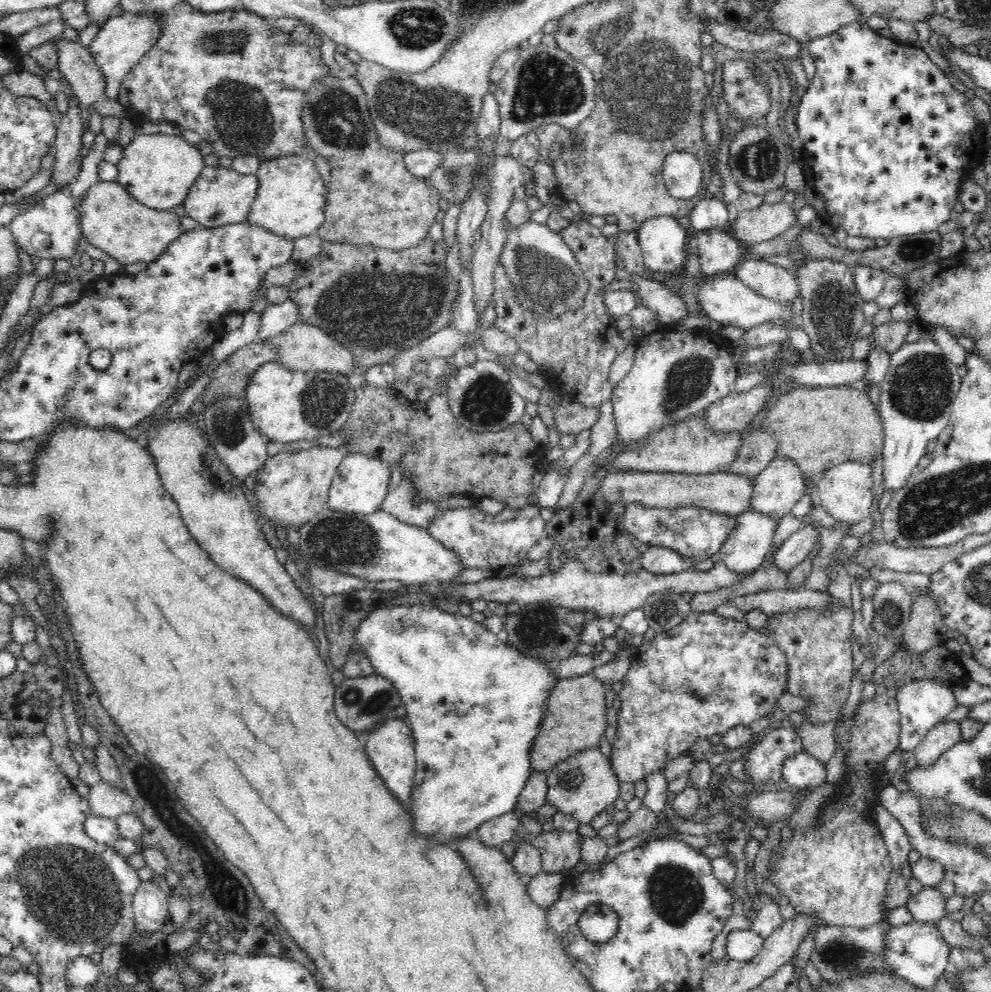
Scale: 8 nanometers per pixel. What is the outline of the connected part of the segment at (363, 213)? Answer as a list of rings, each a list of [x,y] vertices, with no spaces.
[[[342,74],[324,76],[304,94],[304,139],[331,165],[326,221],[317,233],[323,241],[354,241],[401,251],[428,235],[441,197],[430,177],[414,175],[406,167],[406,152],[387,148],[380,141],[369,107],[360,82]]]

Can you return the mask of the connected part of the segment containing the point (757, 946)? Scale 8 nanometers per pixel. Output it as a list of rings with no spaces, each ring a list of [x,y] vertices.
[[[752,928],[732,930],[727,936],[727,955],[740,962],[752,962],[764,948],[764,939]]]

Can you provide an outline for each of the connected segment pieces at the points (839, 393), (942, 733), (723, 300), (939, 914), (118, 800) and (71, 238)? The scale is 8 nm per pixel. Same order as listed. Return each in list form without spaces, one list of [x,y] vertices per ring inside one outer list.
[[[858,385],[788,386],[768,404],[760,429],[778,433],[778,456],[796,461],[806,478],[842,462],[861,462],[872,466],[882,458],[886,438],[878,406],[870,400],[868,392]]]
[[[956,721],[938,723],[914,748],[917,766],[932,766],[946,752],[950,750],[961,738],[961,724]]]
[[[734,273],[712,276],[712,278],[702,277],[698,290],[698,303],[702,303],[702,310],[706,311],[709,318],[721,322],[724,326],[735,326],[745,331],[770,322],[772,324],[779,322],[785,332],[804,326],[804,319],[802,318],[804,305],[800,290],[792,302],[775,301],[754,292],[736,278]]]
[[[923,887],[910,896],[906,907],[912,911],[914,920],[921,923],[936,923],[948,916],[948,898],[940,888]]]
[[[100,779],[90,786],[88,794],[92,815],[117,819],[132,810],[133,802],[130,793],[124,787],[116,787],[110,781]]]
[[[64,189],[53,192],[50,196],[38,200],[34,206],[22,210],[8,227],[26,256],[66,260],[74,256],[80,240],[81,229],[78,227],[78,217],[74,196],[69,189]]]

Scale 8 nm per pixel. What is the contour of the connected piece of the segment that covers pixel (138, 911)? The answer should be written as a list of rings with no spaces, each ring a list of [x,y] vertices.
[[[153,880],[141,881],[133,896],[133,913],[136,928],[157,932],[168,924],[168,898]]]

